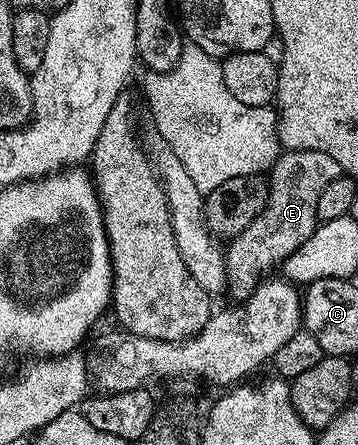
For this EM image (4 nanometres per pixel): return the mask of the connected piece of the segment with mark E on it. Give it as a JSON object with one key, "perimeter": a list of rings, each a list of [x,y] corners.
{"perimeter":[[[285,151],[277,156],[267,175],[269,196],[267,197],[267,205],[263,209],[263,213],[259,213],[255,217],[255,221],[251,221],[251,225],[247,225],[247,229],[243,229],[243,233],[234,235],[232,239],[228,240],[227,246],[224,248],[225,286],[227,295],[233,298],[230,300],[246,300],[266,276],[270,274],[268,271],[272,267],[275,267],[275,269],[280,268],[284,260],[295,253],[311,237],[319,224],[317,217],[319,193],[323,193],[323,189],[327,189],[327,185],[331,185],[331,181],[342,178],[342,175],[341,167],[335,161],[331,161],[331,157],[327,157],[327,153],[319,153],[318,151]]]}

